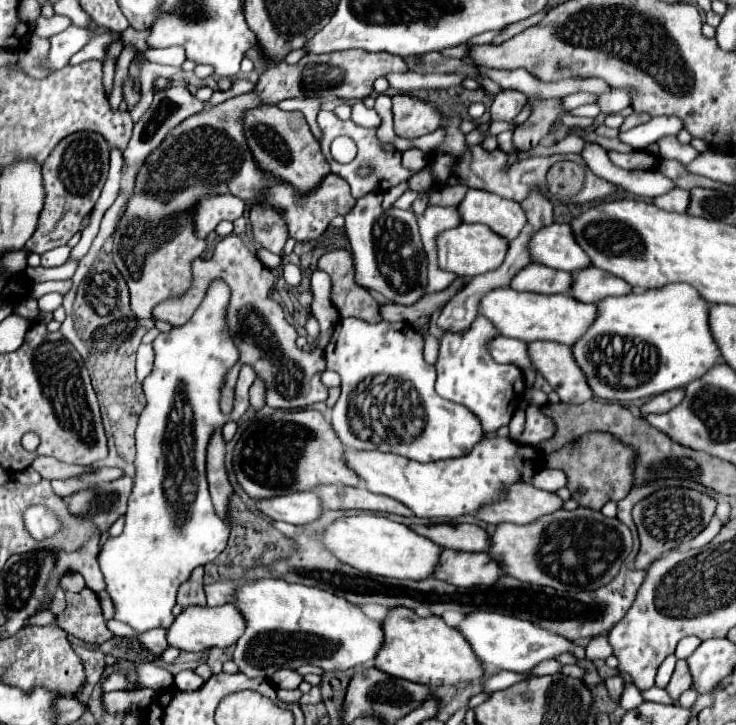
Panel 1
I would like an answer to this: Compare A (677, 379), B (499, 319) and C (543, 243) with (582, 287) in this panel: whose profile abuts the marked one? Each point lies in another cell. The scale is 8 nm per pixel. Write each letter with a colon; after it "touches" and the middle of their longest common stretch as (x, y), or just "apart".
A: touches (615, 295)
B: touches (579, 300)
C: touches (581, 269)

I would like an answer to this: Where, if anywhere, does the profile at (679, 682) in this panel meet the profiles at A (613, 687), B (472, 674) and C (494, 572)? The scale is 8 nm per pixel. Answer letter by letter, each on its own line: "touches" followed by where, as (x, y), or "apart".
A: apart
B: apart
C: apart

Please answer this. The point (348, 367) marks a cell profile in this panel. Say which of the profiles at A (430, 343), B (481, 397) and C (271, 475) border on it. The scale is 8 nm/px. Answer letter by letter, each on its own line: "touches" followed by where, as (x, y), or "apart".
A: touches (422, 353)
B: touches (457, 402)
C: touches (336, 433)

